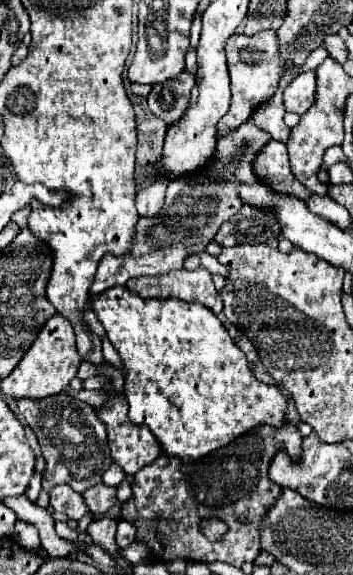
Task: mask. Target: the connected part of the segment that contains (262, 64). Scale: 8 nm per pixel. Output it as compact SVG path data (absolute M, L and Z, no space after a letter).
M259 31L251 37L231 35L225 43L225 55L229 65L229 75L231 75L231 107L217 123L219 135L227 135L233 129L237 129L241 123L245 123L251 117L251 113L277 91L279 79L285 69L285 63L279 57L277 31Z

